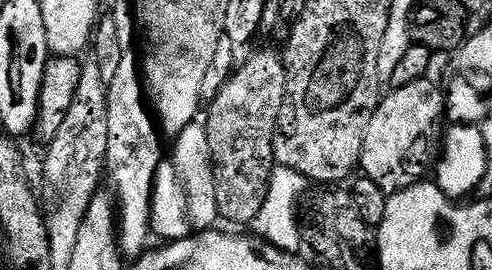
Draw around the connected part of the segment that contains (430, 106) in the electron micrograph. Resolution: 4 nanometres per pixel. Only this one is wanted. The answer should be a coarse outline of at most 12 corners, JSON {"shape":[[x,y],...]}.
{"shape":[[429,77],[383,97],[361,173],[387,196],[419,185],[444,90]]}

